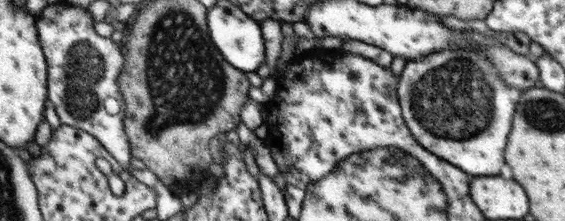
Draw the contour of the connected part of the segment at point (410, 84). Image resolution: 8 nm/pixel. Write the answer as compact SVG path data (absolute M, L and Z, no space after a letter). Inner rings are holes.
M444 48L422 59L408 60L401 72L397 92L402 117L412 137L424 149L470 175L500 175L504 167L506 137L523 91L506 84L498 68L478 48Z

